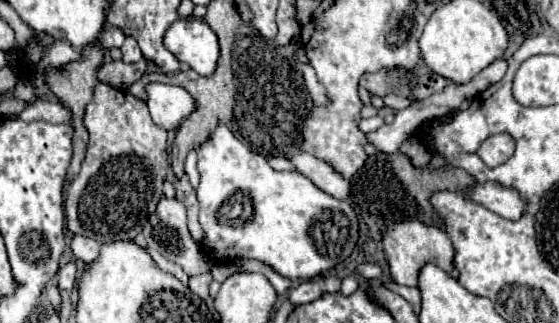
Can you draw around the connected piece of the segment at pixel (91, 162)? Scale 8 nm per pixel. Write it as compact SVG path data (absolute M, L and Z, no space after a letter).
M102 82L96 84L94 98L86 106L84 126L88 128L90 136L88 150L80 174L70 182L66 192L66 202L64 202L66 226L72 234L90 236L100 244L114 240L134 240L136 234L142 230L144 222L148 220L150 206L154 208L154 202L162 196L162 182L166 178L166 166L168 166L166 130L158 128L152 122L146 102Z

